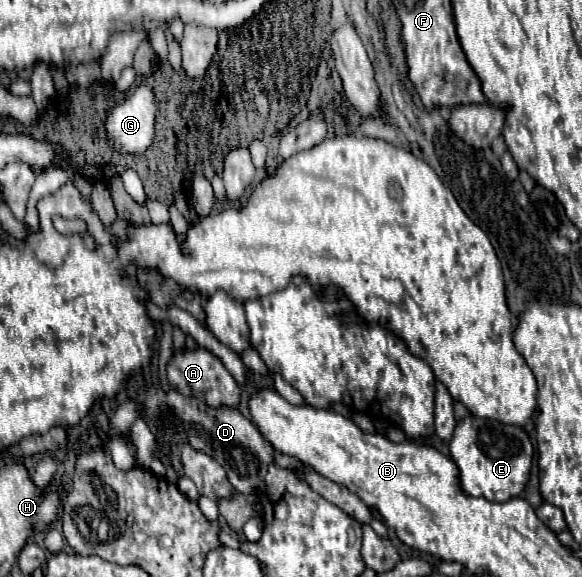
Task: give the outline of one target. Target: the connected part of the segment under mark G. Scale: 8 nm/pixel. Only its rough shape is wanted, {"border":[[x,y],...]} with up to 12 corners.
{"border":[[152,87],[136,91],[106,119],[122,153],[154,141],[158,105]]}

